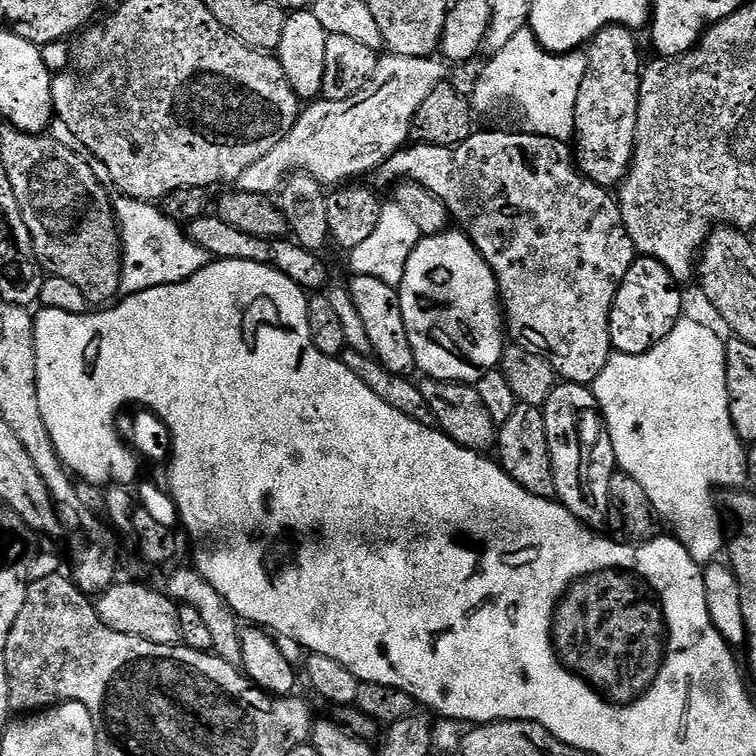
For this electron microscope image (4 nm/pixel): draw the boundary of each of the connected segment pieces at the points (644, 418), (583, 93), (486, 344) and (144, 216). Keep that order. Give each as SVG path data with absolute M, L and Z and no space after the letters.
M682 318L662 342L642 354L613 351L606 366L602 366L602 374L598 374L590 386L614 446L617 469L630 474L630 478L646 490L653 512L663 523L665 520L669 524L675 539L686 546L687 552L701 566L713 563L726 546L714 490L735 487L734 466L744 460L744 443L738 438L730 418L725 347L725 341L720 341L714 329L707 328L700 320Z
M607 24L590 41L586 52L586 74L582 86L578 86L574 137L576 163L589 180L609 190L620 185L632 168L642 75L642 63L636 53L636 36L633 29Z
M447 230L420 239L418 246L414 246L414 254L410 254L410 262L406 262L406 274L398 291L416 368L433 380L457 380L460 384L475 386L487 372L499 369L506 347L506 328L502 323L502 301L492 268L472 245L472 239L462 230L455 231Z
M116 198L112 201L112 209L116 211L116 222L120 226L120 247L124 257L124 265L120 271L120 290L124 296L133 296L142 290L150 290L167 284L177 284L202 270L210 257L198 242L188 236L187 231L175 220L170 219L155 203L147 200L130 200Z

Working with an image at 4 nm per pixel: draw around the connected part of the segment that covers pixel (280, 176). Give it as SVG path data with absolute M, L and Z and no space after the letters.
M381 55L370 82L366 82L358 94L341 100L320 98L309 103L286 138L282 138L270 154L258 158L254 166L242 170L239 191L272 196L296 173L312 176L325 186L364 178L367 172L375 173L381 164L409 143L408 135L413 135L418 106L430 98L439 84L449 79L447 67L443 59L430 56Z

